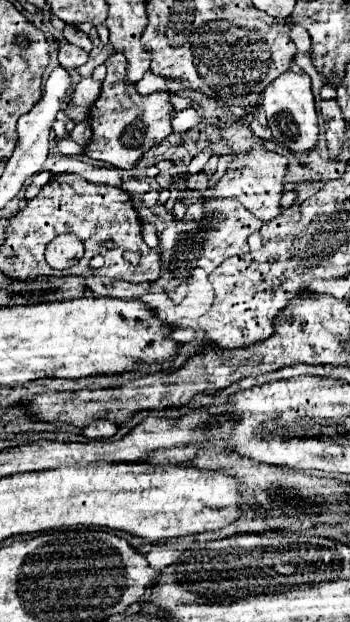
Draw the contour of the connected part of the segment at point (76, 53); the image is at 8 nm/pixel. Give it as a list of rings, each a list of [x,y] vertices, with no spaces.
[[[64,42],[60,44],[60,50],[58,50],[58,62],[62,68],[78,68],[82,64],[88,62],[88,52],[70,44],[70,42]]]

